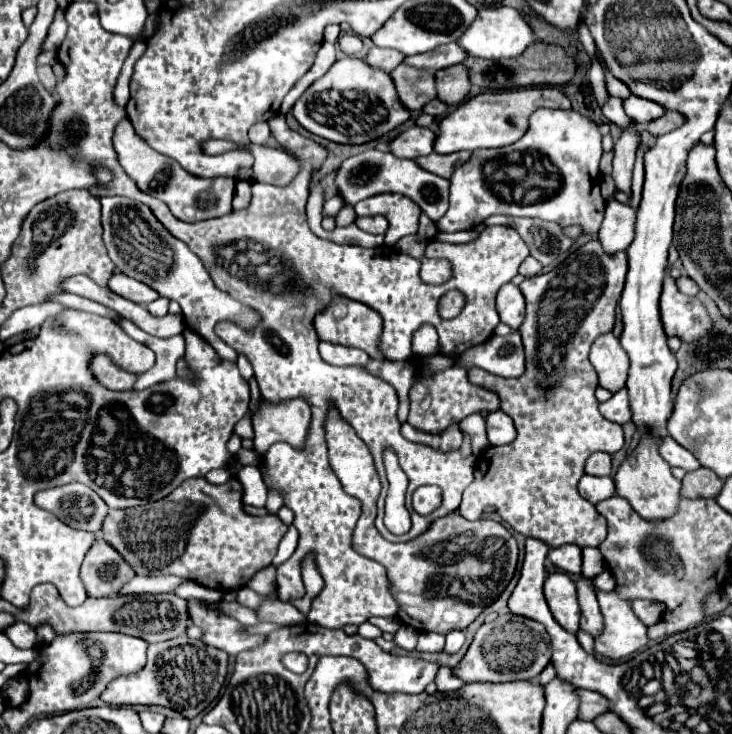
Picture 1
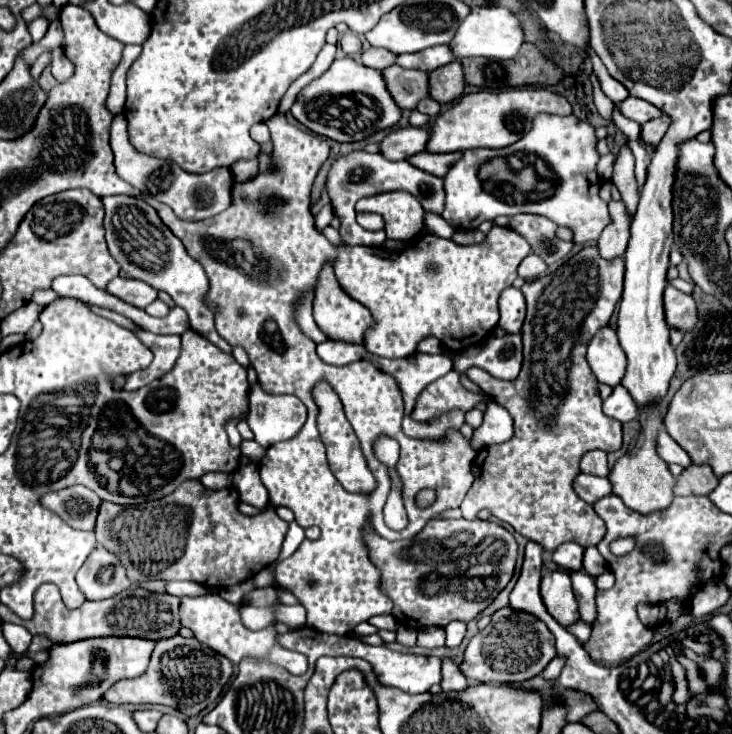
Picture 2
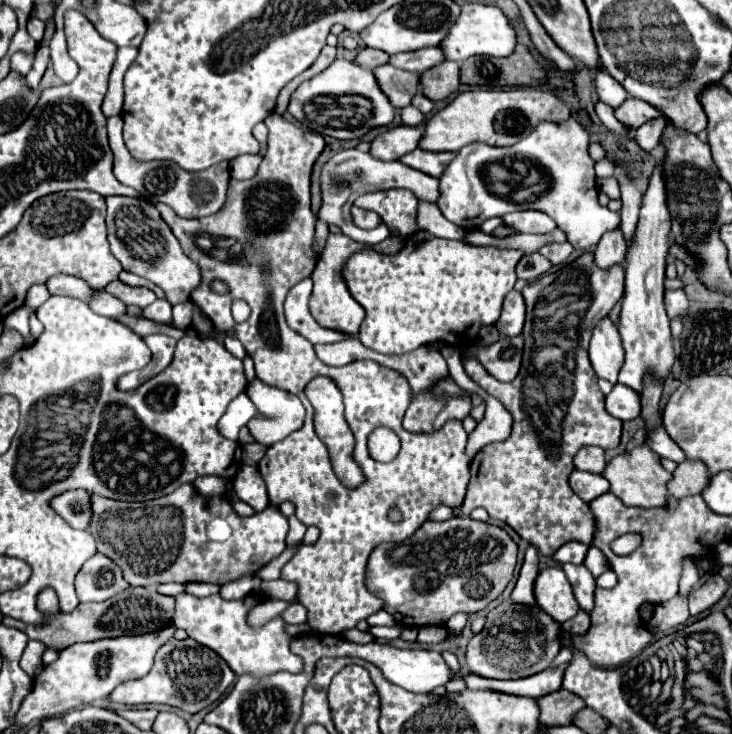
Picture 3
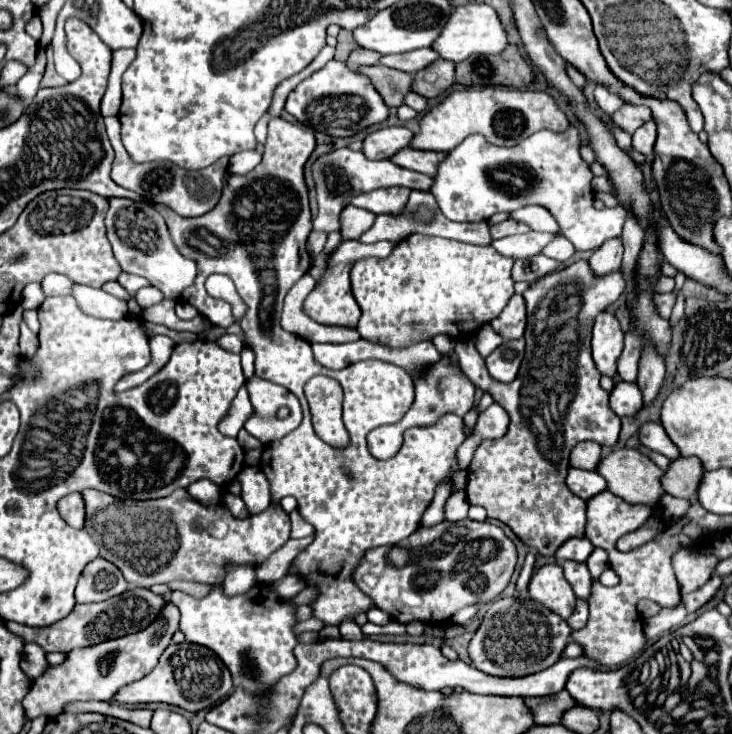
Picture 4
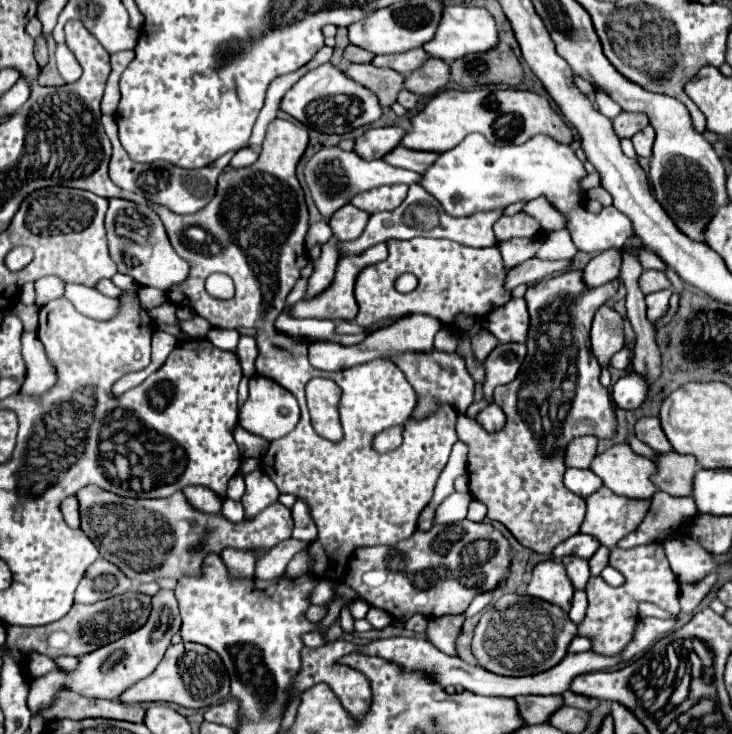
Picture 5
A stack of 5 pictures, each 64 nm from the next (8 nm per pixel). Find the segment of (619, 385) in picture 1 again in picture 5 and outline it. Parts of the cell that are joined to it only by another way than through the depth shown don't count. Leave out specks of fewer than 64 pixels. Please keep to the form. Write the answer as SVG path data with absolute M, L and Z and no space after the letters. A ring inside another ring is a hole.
M602 306L592 322L592 352L598 358L602 368L610 366L610 358L622 350L624 334L622 334L622 318L616 310Z

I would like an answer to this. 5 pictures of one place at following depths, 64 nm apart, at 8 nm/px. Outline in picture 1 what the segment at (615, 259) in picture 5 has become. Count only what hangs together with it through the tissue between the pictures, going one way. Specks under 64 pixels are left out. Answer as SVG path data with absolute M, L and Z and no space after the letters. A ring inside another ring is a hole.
M616 200L606 204L598 240L602 242L608 254L626 250L628 244L632 244L634 222L636 222L636 212L628 204L620 204Z

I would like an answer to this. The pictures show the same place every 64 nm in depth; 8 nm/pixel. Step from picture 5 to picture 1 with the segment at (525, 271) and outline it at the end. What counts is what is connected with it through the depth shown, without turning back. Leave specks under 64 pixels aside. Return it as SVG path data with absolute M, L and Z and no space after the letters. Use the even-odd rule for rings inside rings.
M528 256L522 264L520 264L520 274L522 276L536 276L536 274L540 274L542 272L542 264L538 262L538 260L534 260L532 256Z

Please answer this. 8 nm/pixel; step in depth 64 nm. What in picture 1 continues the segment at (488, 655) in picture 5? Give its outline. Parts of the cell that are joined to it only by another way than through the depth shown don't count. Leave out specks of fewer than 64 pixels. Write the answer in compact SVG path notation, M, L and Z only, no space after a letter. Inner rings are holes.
M500 614L496 620L486 622L476 632L466 656L454 668L454 676L464 682L512 682L512 680L532 680L550 664L550 640L544 626L536 620Z

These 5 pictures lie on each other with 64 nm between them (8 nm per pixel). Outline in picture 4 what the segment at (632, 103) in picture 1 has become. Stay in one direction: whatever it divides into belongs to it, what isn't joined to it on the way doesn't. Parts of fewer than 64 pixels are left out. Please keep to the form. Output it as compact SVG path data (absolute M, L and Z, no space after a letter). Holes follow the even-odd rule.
M624 104L622 108L618 108L612 114L612 120L622 126L626 132L634 134L636 128L640 128L644 122L648 122L652 118L652 110L644 108L644 106L634 106L634 104Z

